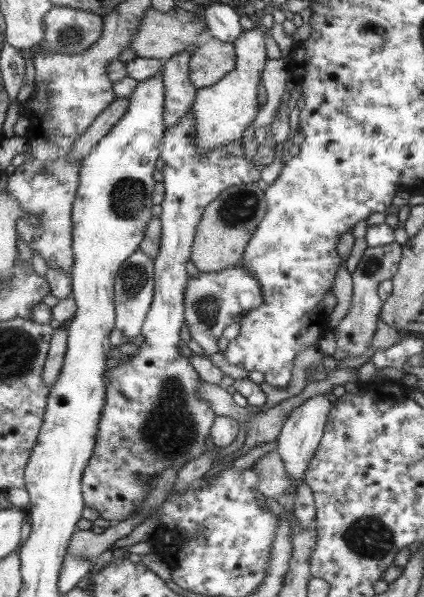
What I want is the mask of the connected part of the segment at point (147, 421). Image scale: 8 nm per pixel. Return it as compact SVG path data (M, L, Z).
M190 111L176 126L163 132L160 143L160 159L164 161L161 169L164 195L160 204L161 234L157 258L153 260L153 279L155 280L154 298L151 302L143 331L144 343L138 346L138 352L127 356L123 362L118 360L114 368L105 371L105 405L99 422L99 431L95 449L87 467L83 471L82 496L86 507L98 512L100 518L108 521L125 522L134 508L140 506L144 497L150 491L148 478L157 475L167 467L182 467L187 461L194 459L204 447L204 440L209 437L215 412L205 401L197 397L199 375L191 366L188 358L182 357L178 350L178 333L184 323L184 295L189 276L184 270L184 264L190 259L191 247L194 242L195 230L199 225L208 203L219 197L219 193L230 186L254 183L258 179L258 171L252 162L244 158L244 147L241 140L230 142L226 146L214 148L208 154L200 154L194 146L196 124Z

